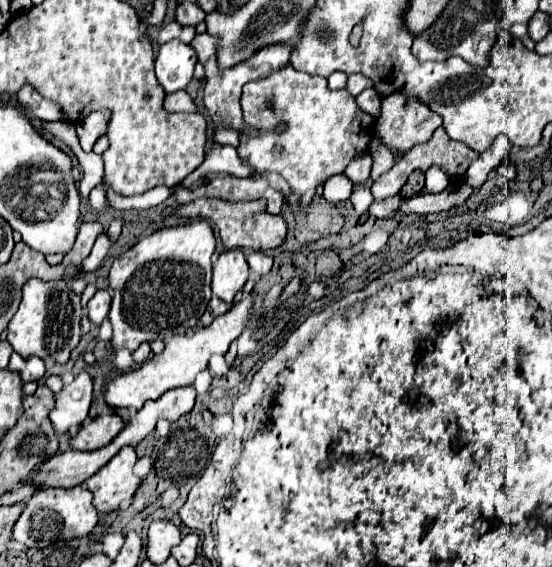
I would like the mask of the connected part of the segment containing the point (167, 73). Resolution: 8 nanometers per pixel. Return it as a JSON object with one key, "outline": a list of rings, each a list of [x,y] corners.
{"outline":[[[168,40],[160,46],[154,60],[158,84],[164,88],[166,94],[186,88],[192,80],[196,62],[196,52],[190,44],[184,44],[180,40]]]}

